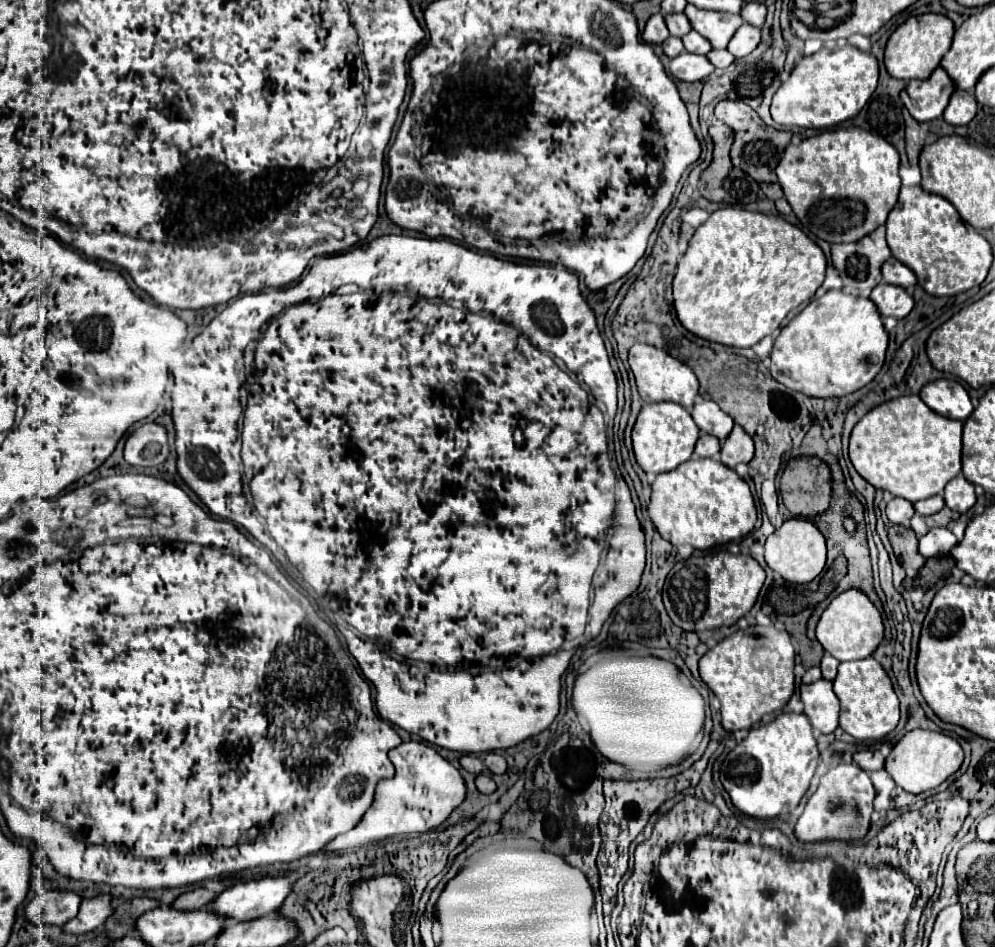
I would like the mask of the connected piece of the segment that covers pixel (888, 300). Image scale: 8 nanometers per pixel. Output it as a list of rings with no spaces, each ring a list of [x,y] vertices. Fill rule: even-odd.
[[[886,282],[878,284],[872,294],[870,300],[876,304],[880,316],[894,316],[894,318],[906,318],[910,314],[910,310],[914,308],[914,300],[912,296],[900,288],[900,286],[890,286]]]

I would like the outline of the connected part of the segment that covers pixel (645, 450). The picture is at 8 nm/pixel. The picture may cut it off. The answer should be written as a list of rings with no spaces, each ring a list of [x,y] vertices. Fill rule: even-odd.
[[[674,402],[644,404],[632,430],[632,448],[634,448],[636,462],[646,474],[670,472],[682,462],[690,460],[690,456],[694,454],[694,444],[698,440],[698,434],[700,430],[694,424],[690,412],[680,404]]]

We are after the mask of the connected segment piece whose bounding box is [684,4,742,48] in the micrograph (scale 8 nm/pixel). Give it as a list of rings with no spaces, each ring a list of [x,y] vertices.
[[[692,4],[684,8],[684,14],[688,16],[692,30],[702,34],[712,44],[712,48],[726,48],[730,38],[742,24],[742,18],[738,14],[702,10]]]

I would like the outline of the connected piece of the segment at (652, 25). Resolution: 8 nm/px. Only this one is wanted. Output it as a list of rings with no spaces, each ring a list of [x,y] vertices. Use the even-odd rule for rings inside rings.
[[[662,14],[650,16],[650,20],[648,20],[646,26],[644,26],[642,40],[648,42],[648,44],[662,44],[668,36],[670,36],[670,34],[668,34],[668,28],[666,28],[666,24],[664,24],[664,16],[662,16]]]

